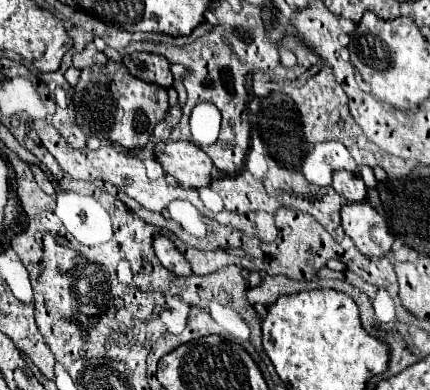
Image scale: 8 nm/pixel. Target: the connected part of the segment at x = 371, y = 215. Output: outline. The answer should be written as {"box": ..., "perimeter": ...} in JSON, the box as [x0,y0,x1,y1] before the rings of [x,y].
{"box":[342,202,394,258],"perimeter":[[[366,202],[342,208],[342,228],[368,258],[382,258],[394,242],[386,220]]]}

